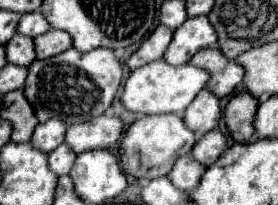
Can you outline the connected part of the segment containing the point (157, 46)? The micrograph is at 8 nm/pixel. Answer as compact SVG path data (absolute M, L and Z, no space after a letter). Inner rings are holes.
M163 24L157 26L157 30L155 30L155 32L141 44L141 48L127 60L129 68L135 70L135 68L145 66L145 64L149 64L149 62L153 62L153 60L159 60L159 58L165 54L171 38L173 38L173 30L171 30L171 28L167 28L167 26L163 26Z

